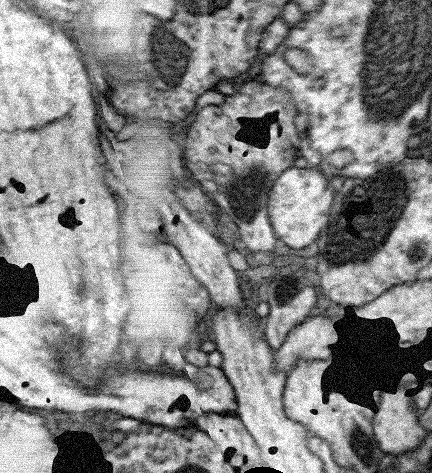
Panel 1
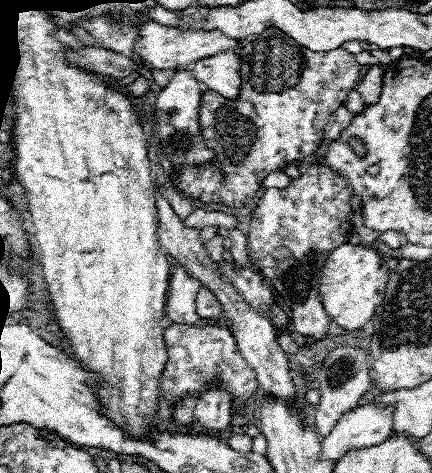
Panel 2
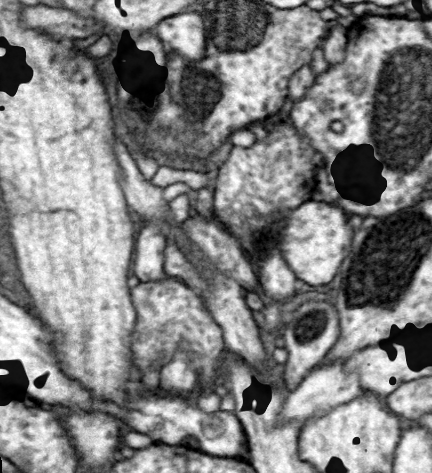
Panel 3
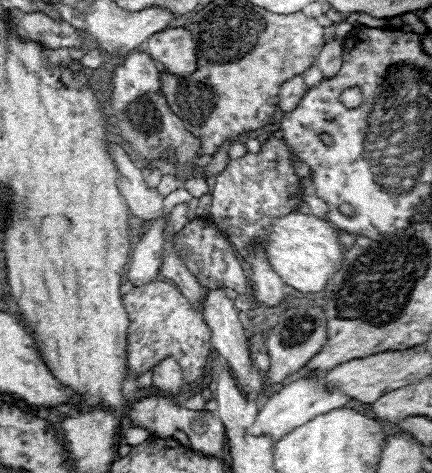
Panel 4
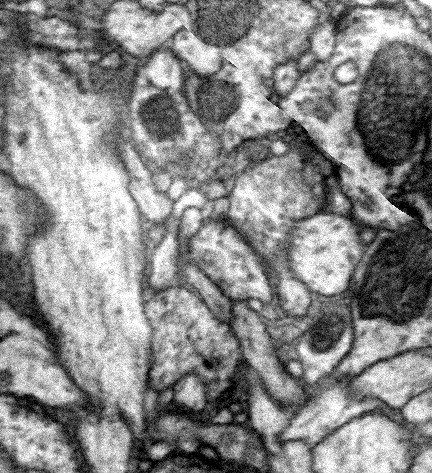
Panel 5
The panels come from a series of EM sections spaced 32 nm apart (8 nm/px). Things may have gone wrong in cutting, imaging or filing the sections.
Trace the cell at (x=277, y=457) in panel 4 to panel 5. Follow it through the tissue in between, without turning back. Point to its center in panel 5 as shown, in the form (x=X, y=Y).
(x=370, y=459)

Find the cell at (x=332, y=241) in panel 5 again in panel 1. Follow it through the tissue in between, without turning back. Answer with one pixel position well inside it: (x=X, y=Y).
(x=300, y=206)

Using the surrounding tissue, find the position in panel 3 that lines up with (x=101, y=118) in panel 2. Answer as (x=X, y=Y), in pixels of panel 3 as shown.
(x=65, y=78)

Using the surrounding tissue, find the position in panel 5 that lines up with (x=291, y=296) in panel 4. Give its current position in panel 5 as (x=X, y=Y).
(x=317, y=302)

